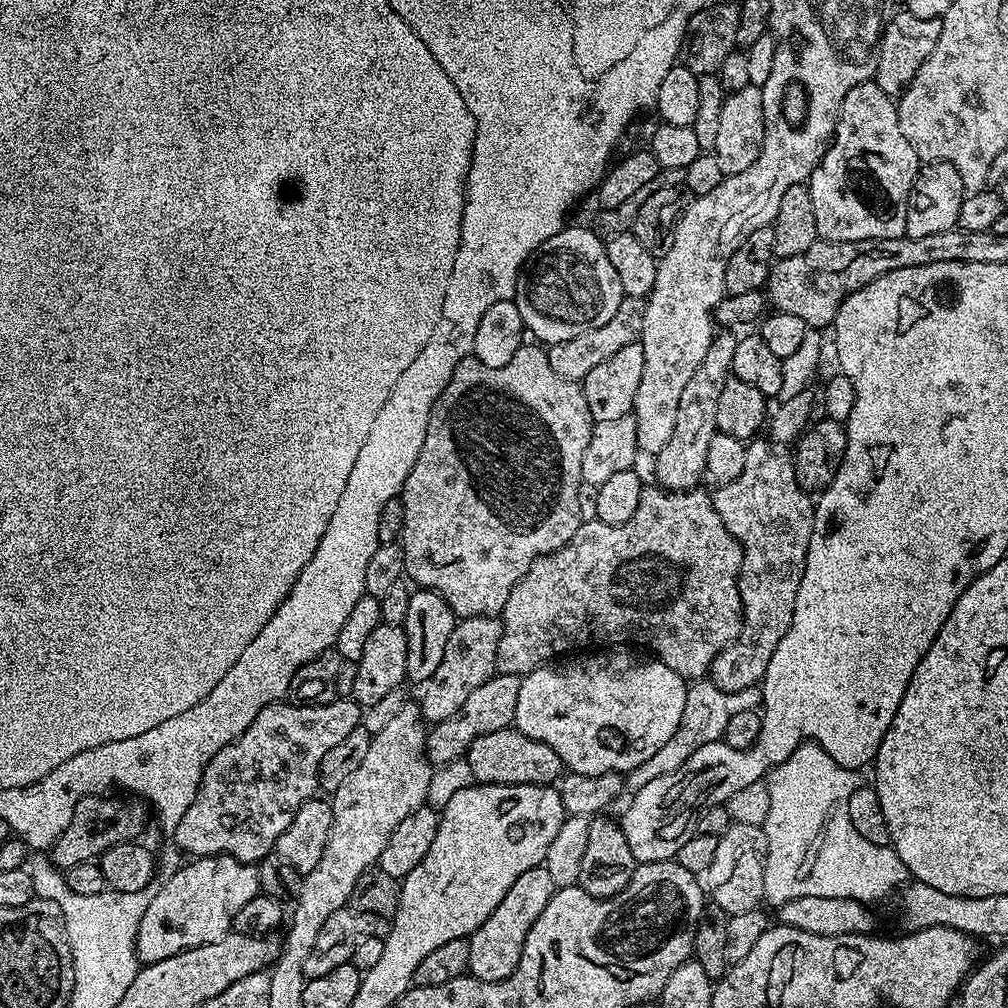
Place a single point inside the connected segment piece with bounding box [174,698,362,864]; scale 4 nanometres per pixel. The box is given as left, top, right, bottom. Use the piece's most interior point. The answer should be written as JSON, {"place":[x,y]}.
{"place":[249,791]}

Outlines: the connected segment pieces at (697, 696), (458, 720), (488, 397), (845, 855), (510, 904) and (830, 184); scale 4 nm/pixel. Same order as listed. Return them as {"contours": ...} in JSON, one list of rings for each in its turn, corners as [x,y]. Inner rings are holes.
{"contours":[[[[701,678],[695,681],[686,694],[686,710],[682,710],[682,722],[678,726],[674,738],[670,738],[670,742],[666,746],[662,746],[662,750],[657,750],[651,758],[646,758],[646,762],[642,762],[642,766],[627,772],[627,791],[635,794],[638,790],[642,790],[642,786],[646,786],[646,782],[654,782],[654,778],[667,772],[673,772],[675,768],[682,766],[684,757],[689,750],[702,744],[713,743],[712,727],[716,724],[716,712],[731,714],[738,710],[750,710],[756,708],[761,700],[762,692],[759,687],[737,692],[723,692],[721,688],[717,688],[712,683],[711,679]]],[[[510,674],[491,676],[450,718],[442,718],[442,722],[431,725],[427,729],[424,750],[428,753],[429,761],[439,766],[451,760],[461,759],[467,753],[470,742],[474,738],[482,738],[482,734],[494,734],[494,730],[513,727],[518,706],[518,690],[521,677]]],[[[525,342],[518,354],[514,354],[514,358],[506,362],[506,366],[486,366],[473,355],[458,362],[458,366],[454,366],[452,381],[446,386],[446,390],[442,390],[438,402],[434,402],[434,410],[430,410],[426,442],[422,442],[422,450],[418,450],[418,462],[414,462],[414,470],[410,470],[398,497],[404,503],[404,570],[413,585],[437,592],[458,618],[499,617],[506,606],[506,598],[510,598],[510,590],[514,590],[516,583],[524,577],[526,570],[530,570],[535,560],[566,546],[580,529],[582,521],[578,514],[578,490],[582,483],[582,454],[586,451],[593,425],[583,387],[577,381],[561,378],[550,367],[547,351],[539,343]]],[[[815,742],[799,744],[794,750],[794,754],[790,754],[790,758],[786,758],[786,762],[782,762],[776,768],[771,769],[770,779],[767,781],[770,790],[770,814],[766,814],[766,822],[762,826],[768,839],[768,853],[764,863],[764,900],[767,903],[770,902],[773,906],[779,906],[796,898],[817,897],[854,899],[860,900],[867,906],[872,906],[875,900],[886,899],[892,891],[895,890],[896,892],[909,879],[906,866],[902,862],[902,858],[898,858],[895,848],[874,846],[874,842],[866,842],[866,838],[862,838],[862,834],[858,834],[858,830],[854,830],[854,826],[850,826],[850,814],[848,813],[850,794],[854,794],[854,790],[858,790],[862,786],[860,775],[861,773],[857,769],[847,768],[834,762],[834,758],[830,758],[830,754],[826,754],[826,750],[822,750],[819,744]]],[[[538,867],[526,870],[514,881],[514,886],[506,890],[506,898],[494,906],[494,914],[478,926],[472,935],[467,937],[470,946],[470,962],[468,972],[482,982],[498,982],[510,978],[518,966],[518,958],[522,958],[522,946],[526,942],[526,934],[530,934],[530,926],[538,922],[538,914],[546,910],[546,902],[557,890],[554,878],[550,878],[550,870]]],[[[872,80],[854,86],[854,90],[850,90],[850,94],[842,98],[842,110],[840,117],[836,119],[832,143],[824,151],[824,157],[806,182],[810,198],[814,198],[814,222],[819,239],[858,242],[904,235],[908,196],[912,192],[914,178],[919,174],[922,162],[914,146],[906,142],[906,134],[902,134],[896,105],[897,101],[885,94]]]]}

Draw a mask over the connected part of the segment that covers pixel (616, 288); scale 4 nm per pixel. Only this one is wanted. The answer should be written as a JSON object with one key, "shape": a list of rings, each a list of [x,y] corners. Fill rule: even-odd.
{"shape":[[[566,226],[528,257],[516,279],[514,307],[522,314],[525,329],[547,346],[566,342],[566,338],[578,338],[586,330],[598,330],[598,326],[614,318],[624,297],[605,241],[591,227]]]}

